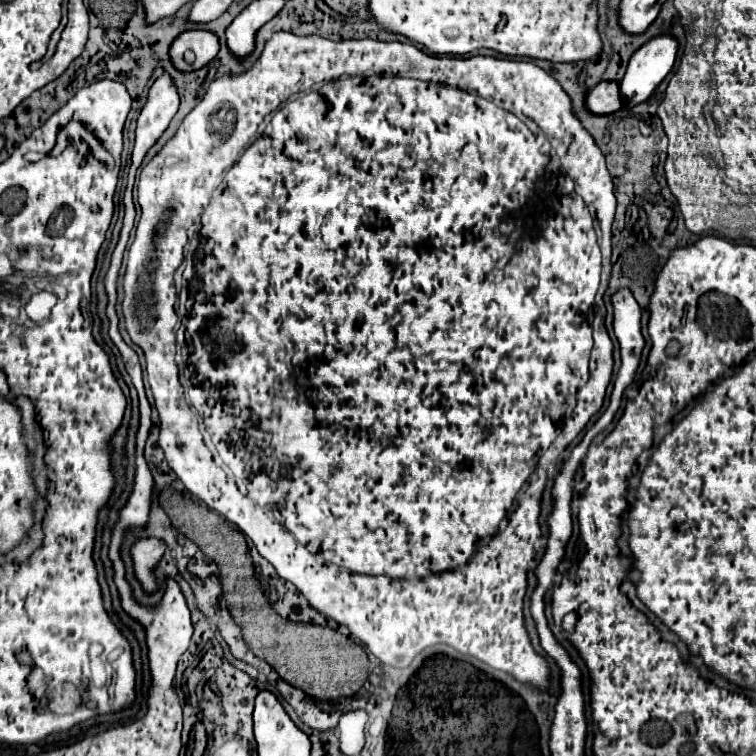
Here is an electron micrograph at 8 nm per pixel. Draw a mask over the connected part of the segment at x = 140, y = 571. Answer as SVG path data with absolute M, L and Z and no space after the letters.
M155 537L137 539L131 545L131 561L133 561L135 577L145 593L155 593L159 589L155 579L155 567L159 565L163 553L165 553L165 541Z

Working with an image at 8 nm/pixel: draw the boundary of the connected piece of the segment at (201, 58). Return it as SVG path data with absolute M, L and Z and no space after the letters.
M185 31L181 33L169 51L171 63L175 69L189 73L203 69L207 63L215 59L219 51L219 39L211 31Z

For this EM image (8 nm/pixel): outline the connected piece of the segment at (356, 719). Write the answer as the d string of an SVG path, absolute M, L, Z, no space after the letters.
M351 711L341 715L337 733L339 733L339 751L343 755L359 755L365 745L365 725L369 717L365 711Z

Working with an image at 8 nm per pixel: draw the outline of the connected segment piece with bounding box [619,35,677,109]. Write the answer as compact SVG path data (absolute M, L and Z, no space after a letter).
M669 35L655 37L633 53L627 73L619 83L621 99L627 107L643 103L671 71L677 55L677 41Z

